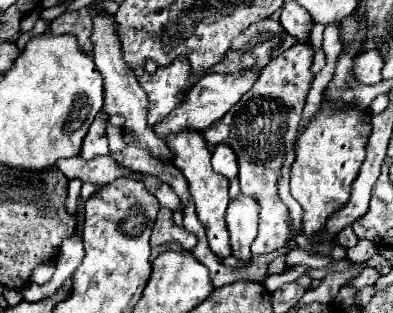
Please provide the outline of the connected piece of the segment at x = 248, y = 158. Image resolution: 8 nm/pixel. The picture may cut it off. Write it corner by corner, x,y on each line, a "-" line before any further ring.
295,44
267,64
267,74
261,74
253,88
223,118
219,118
217,124
211,124
201,132
209,144
229,144
233,148
239,162
241,194
255,198
259,204
259,234
251,244
253,256
281,248
291,236
291,224
287,220
289,208
279,198
277,188
285,156
295,144
301,112
315,76
311,64
311,46

